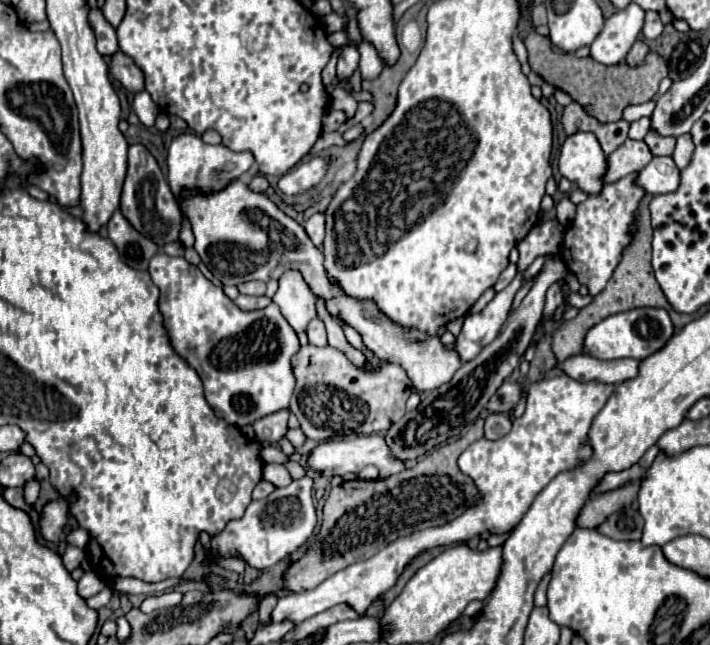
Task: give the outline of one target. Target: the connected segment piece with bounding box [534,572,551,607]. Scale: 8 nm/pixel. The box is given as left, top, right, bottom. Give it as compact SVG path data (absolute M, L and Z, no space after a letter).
M551 572L547 573L540 584L538 585L535 595L534 595L534 604L536 607L543 607L547 605L547 586L551 580Z

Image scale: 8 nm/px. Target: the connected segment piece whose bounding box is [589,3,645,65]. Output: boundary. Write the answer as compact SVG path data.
M633 3L613 13L605 21L601 35L591 43L591 57L603 65L617 65L625 61L629 49L641 33L643 17L645 11Z

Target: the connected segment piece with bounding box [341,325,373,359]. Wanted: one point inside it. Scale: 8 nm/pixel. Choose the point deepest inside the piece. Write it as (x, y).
(352, 336)

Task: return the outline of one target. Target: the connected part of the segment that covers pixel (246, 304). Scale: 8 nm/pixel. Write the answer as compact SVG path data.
M239 295L237 299L235 299L235 305L239 307L239 309L243 309L243 311L255 311L255 309L263 309L263 307L267 307L271 303L271 299L269 297L251 297L251 295Z

